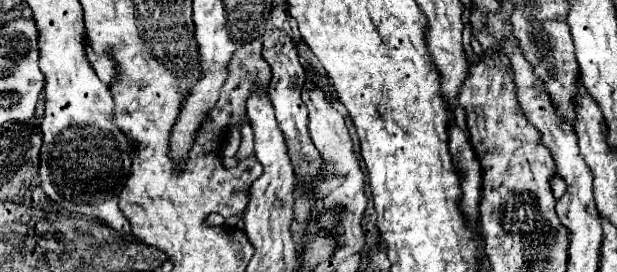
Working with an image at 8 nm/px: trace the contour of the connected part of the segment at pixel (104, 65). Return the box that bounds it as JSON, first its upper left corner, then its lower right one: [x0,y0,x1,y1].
[86,48,114,86]

